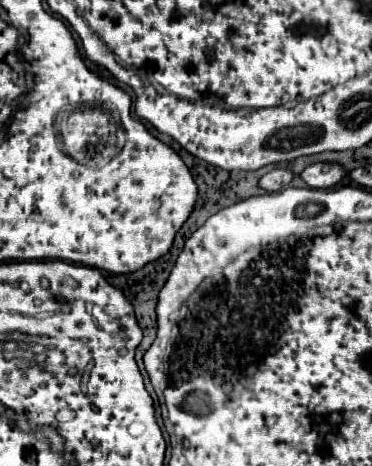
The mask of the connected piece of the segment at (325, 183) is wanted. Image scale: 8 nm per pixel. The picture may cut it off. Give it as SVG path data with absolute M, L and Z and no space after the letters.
M313 163L303 173L301 179L311 189L331 189L345 177L345 171L341 165L335 163Z

